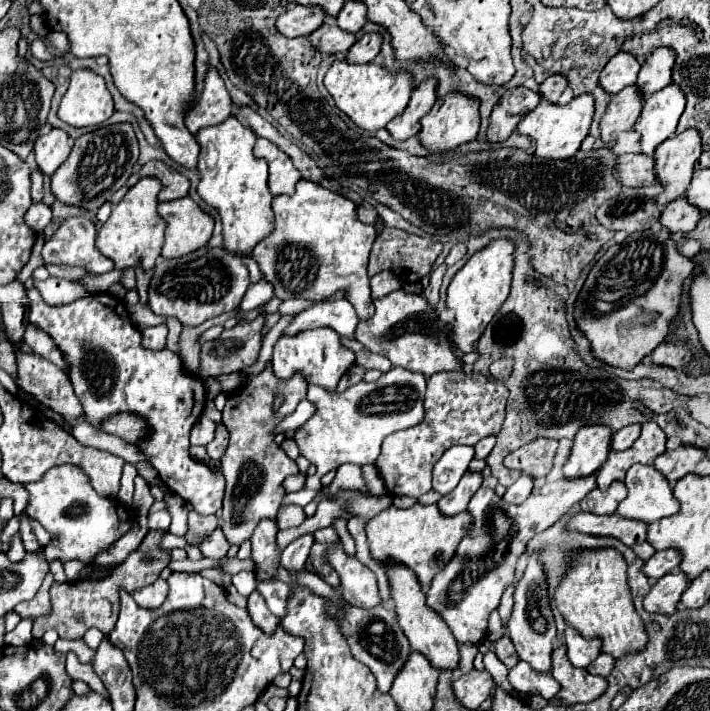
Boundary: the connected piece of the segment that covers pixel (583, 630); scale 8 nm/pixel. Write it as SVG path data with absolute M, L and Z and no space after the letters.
M575 549L553 599L571 627L575 627L585 637L601 637L601 651L613 655L615 659L645 647L647 633L633 609L627 561L617 549Z

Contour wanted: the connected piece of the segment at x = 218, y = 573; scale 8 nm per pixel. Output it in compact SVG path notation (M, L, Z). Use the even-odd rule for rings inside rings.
M217 568L203 569L199 574L222 588L227 588L231 584L232 577Z

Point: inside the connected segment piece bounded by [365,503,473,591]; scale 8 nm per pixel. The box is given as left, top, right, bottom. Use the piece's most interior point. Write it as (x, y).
(421, 537)

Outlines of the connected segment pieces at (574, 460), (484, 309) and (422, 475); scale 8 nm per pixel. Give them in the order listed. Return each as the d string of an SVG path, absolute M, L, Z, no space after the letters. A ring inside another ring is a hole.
M583 425L571 449L571 455L563 467L565 477L585 477L595 473L611 453L611 435L609 425Z
M507 237L493 239L485 249L469 257L467 263L455 273L447 289L447 307L455 313L455 319L449 321L449 325L453 325L453 341L457 341L457 347L463 353L469 353L473 349L471 345L481 337L485 325L495 317L495 313L507 299L511 275L513 275L513 263L515 263L513 253L515 253L513 239Z
M435 373L427 379L425 419L421 425L397 431L383 441L381 455L375 461L379 477L383 477L389 495L421 497L431 489L431 471L437 457L453 445L475 445L481 437L497 435L505 417L509 389L493 383L481 373Z

